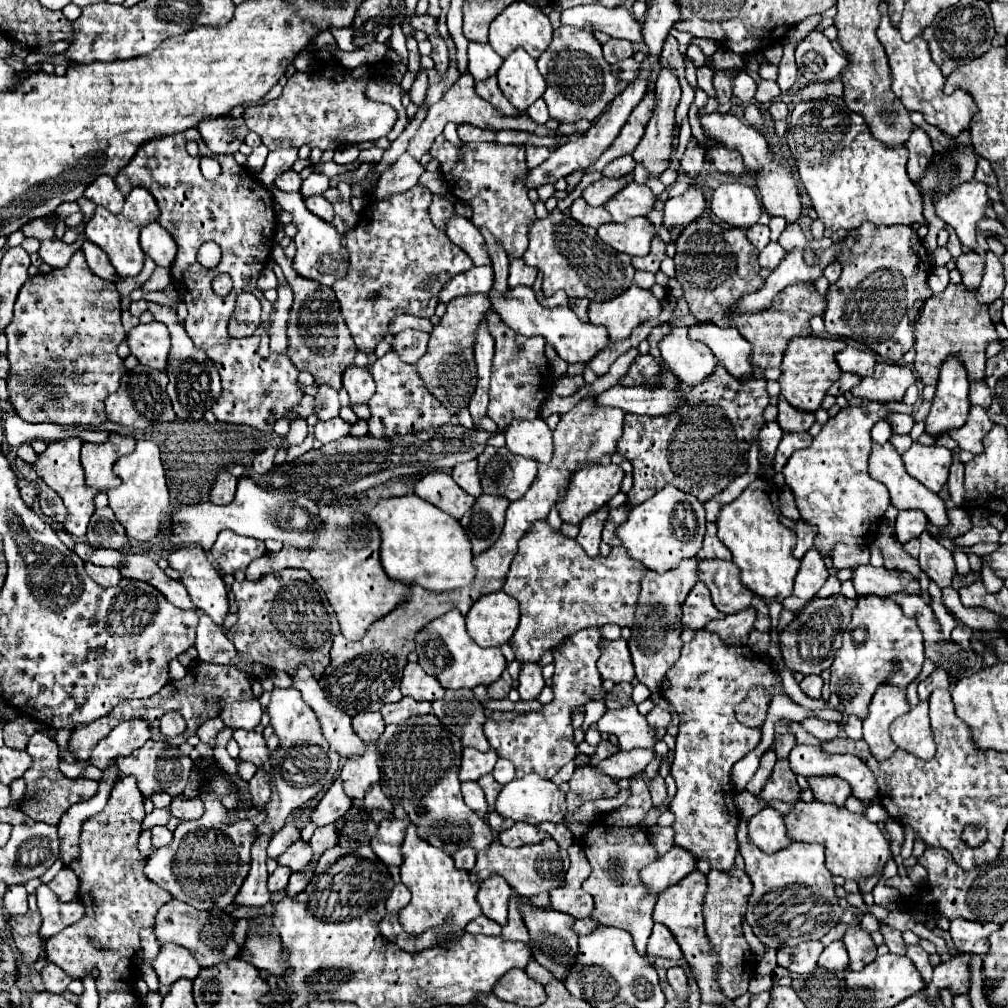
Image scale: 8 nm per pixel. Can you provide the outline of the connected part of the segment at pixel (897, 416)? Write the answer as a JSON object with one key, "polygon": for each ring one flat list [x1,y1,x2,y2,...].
{"polygon":[[891,413,891,415,887,417,887,421,891,423,893,433,897,433,897,435,909,435,909,431,911,431,913,425,915,425,913,417,911,417,911,415,905,415,905,413]]}

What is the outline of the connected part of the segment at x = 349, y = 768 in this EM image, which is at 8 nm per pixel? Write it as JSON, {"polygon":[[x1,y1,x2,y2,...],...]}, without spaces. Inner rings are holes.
{"polygon":[[375,743,367,747,365,755,357,759,347,759,343,765,343,777,339,773,339,779,343,783,343,789,347,797,353,801,353,805,359,805,363,801,363,795,371,783,379,781,379,767,377,767,379,755]]}

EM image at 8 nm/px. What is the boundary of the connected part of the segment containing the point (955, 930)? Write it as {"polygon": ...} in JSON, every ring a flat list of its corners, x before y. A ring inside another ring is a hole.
{"polygon":[[965,919,951,921,951,939,959,953,977,953,985,955,989,951,989,935,997,929,995,923,973,923]]}

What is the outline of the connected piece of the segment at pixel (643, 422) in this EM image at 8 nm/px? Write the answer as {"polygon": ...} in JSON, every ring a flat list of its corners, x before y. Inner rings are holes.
{"polygon":[[717,361,715,371,705,381,697,385,685,385,679,381,677,389,683,395,683,405,677,411,659,417,639,417,639,415,625,417,623,435,617,443,617,453,621,453,633,465,635,485,627,495,631,507,647,501,665,485,675,485,683,493,695,495,701,503,709,501,713,495,721,493,735,477,747,471,747,453,751,449,751,443,757,439,759,429,765,425,763,411,769,405,765,379,757,377,737,379,729,375,729,371]]}

